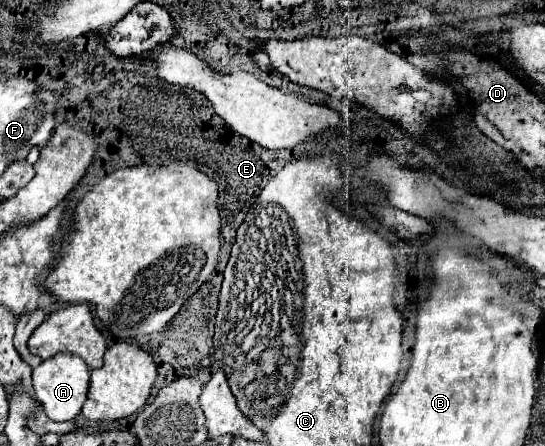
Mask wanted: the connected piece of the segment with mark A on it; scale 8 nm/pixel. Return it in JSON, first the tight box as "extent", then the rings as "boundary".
{"extent":[32,353,90,421],"boundary":[[[60,353],[60,355],[54,355],[54,357],[42,361],[32,371],[32,381],[34,381],[36,399],[42,403],[46,415],[52,421],[72,421],[80,413],[84,401],[88,399],[90,369],[80,357],[70,355],[70,353]]]}

